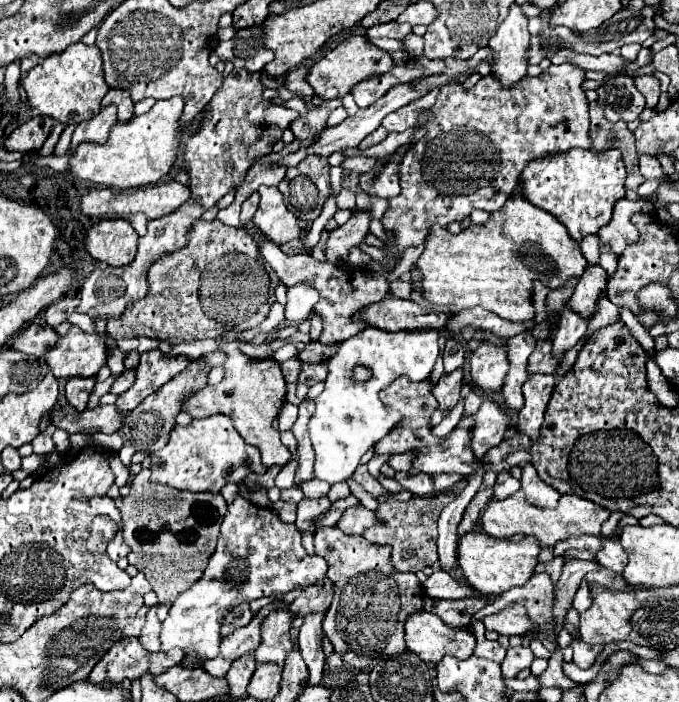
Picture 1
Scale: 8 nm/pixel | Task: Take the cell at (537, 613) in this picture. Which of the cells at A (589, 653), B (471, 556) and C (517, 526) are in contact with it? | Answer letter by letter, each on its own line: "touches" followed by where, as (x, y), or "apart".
A: apart
B: touches (517, 587)
C: apart

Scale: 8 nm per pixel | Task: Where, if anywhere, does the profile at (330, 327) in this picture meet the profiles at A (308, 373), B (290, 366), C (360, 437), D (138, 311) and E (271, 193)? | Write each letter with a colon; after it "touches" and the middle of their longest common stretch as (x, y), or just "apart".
A: apart
B: apart
C: touches (355, 334)
D: touches (255, 244)
E: touches (264, 234)

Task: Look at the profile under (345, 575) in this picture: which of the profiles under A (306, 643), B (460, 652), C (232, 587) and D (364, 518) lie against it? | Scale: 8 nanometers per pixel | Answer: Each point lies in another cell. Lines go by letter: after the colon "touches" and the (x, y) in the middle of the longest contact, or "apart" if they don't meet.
A: touches (321, 624)
B: touches (404, 628)
C: touches (325, 560)
D: touches (346, 532)

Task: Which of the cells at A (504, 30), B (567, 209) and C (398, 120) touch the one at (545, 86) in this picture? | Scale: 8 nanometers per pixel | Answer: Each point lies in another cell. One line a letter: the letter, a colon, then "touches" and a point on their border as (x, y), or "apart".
A: touches (503, 83)
B: touches (551, 153)
C: touches (427, 108)

